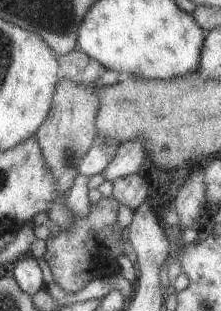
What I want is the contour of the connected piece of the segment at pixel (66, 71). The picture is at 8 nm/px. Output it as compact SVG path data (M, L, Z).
M79 49L57 56L56 61L60 68L59 77L77 84L97 83L100 75L107 70Z

